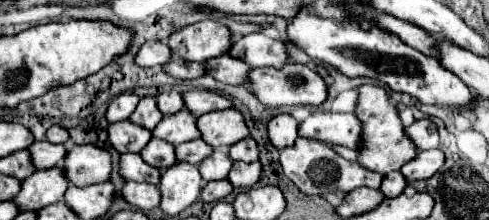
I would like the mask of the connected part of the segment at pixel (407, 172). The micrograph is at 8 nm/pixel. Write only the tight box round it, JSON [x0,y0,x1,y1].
[401,149,445,181]

